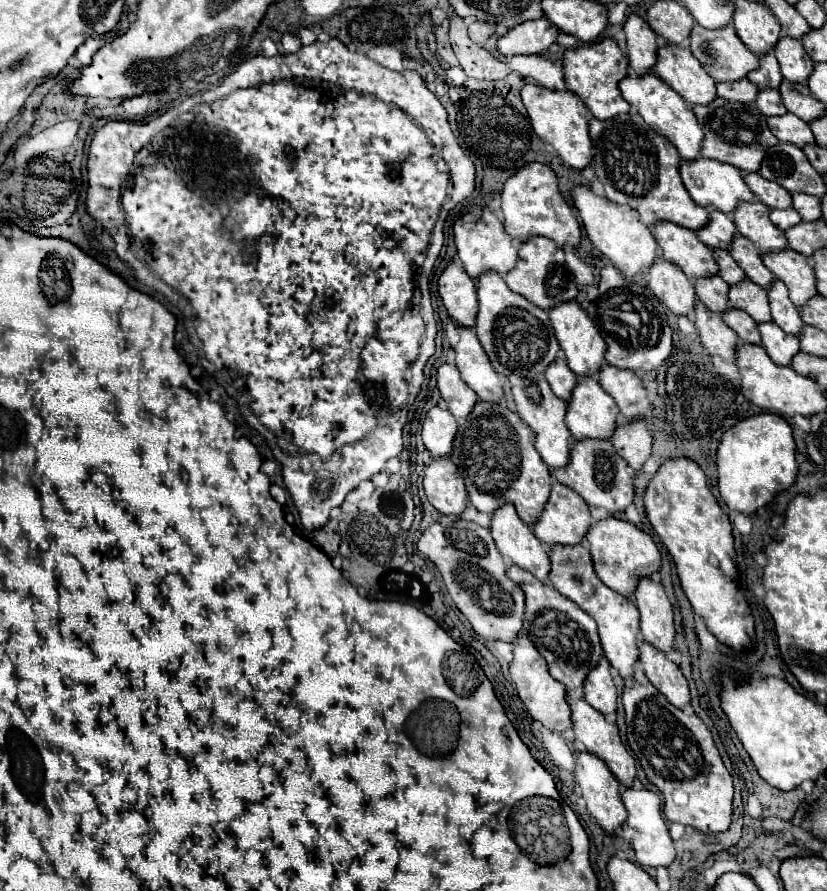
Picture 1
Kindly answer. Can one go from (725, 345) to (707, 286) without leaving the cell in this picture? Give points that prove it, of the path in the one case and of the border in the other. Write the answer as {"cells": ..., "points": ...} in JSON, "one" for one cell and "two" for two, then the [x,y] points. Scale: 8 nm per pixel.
{"cells":"two","points":[[697,300],[703,302],[703,304],[705,304],[705,306],[707,306],[709,310],[718,313],[718,315],[721,315]]}

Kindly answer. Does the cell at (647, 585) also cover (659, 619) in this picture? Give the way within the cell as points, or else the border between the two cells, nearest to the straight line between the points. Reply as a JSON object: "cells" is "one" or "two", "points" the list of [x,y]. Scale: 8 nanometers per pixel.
{"cells":"one","points":[[655,602]]}

